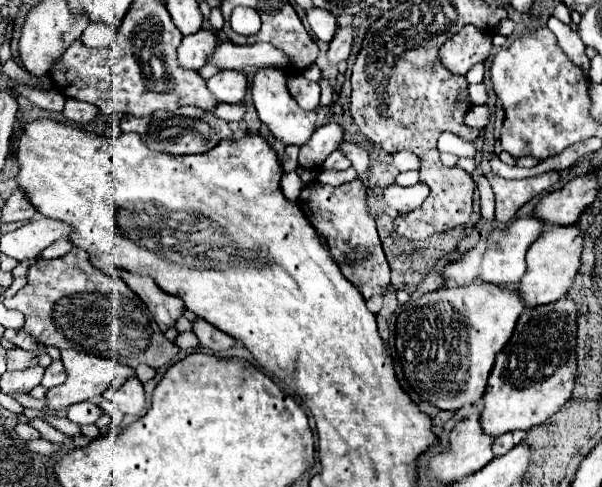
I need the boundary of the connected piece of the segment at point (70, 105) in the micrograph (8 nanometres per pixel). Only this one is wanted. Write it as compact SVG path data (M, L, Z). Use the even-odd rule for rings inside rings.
M67 99L65 101L65 109L63 109L63 115L73 121L73 123L79 123L79 125L85 125L85 123L91 123L95 121L99 109L91 103L83 103L83 101L77 101L77 99Z

